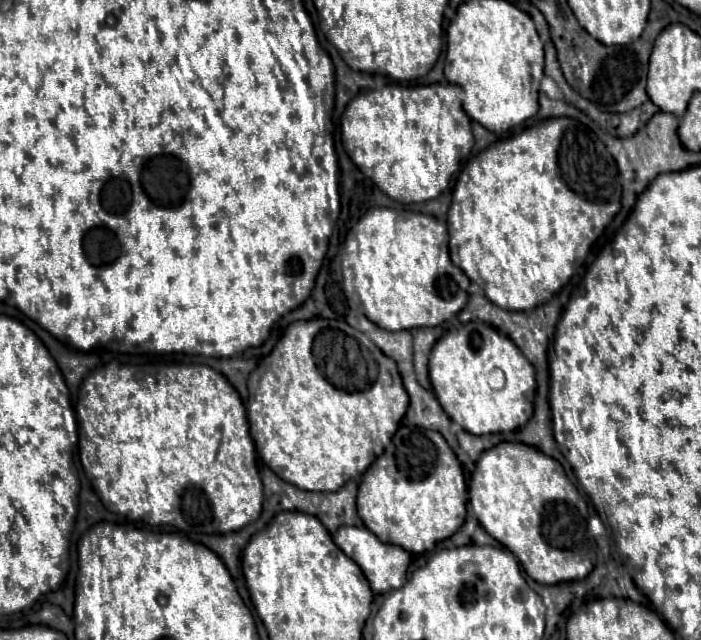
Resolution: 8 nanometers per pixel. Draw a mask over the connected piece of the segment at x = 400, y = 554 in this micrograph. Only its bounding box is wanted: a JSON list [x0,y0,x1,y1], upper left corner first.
[334,527,410,595]

